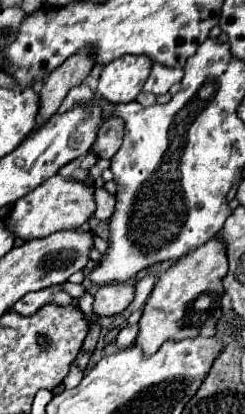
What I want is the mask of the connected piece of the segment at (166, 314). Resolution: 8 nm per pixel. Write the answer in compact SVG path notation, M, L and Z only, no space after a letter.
M220 235L194 249L192 255L184 255L178 259L166 273L162 273L154 285L152 297L144 307L140 319L140 333L136 337L136 345L142 347L146 355L152 355L160 349L166 339L186 339L200 333L204 327L214 327L222 317L222 279L228 273L228 257L226 245Z

